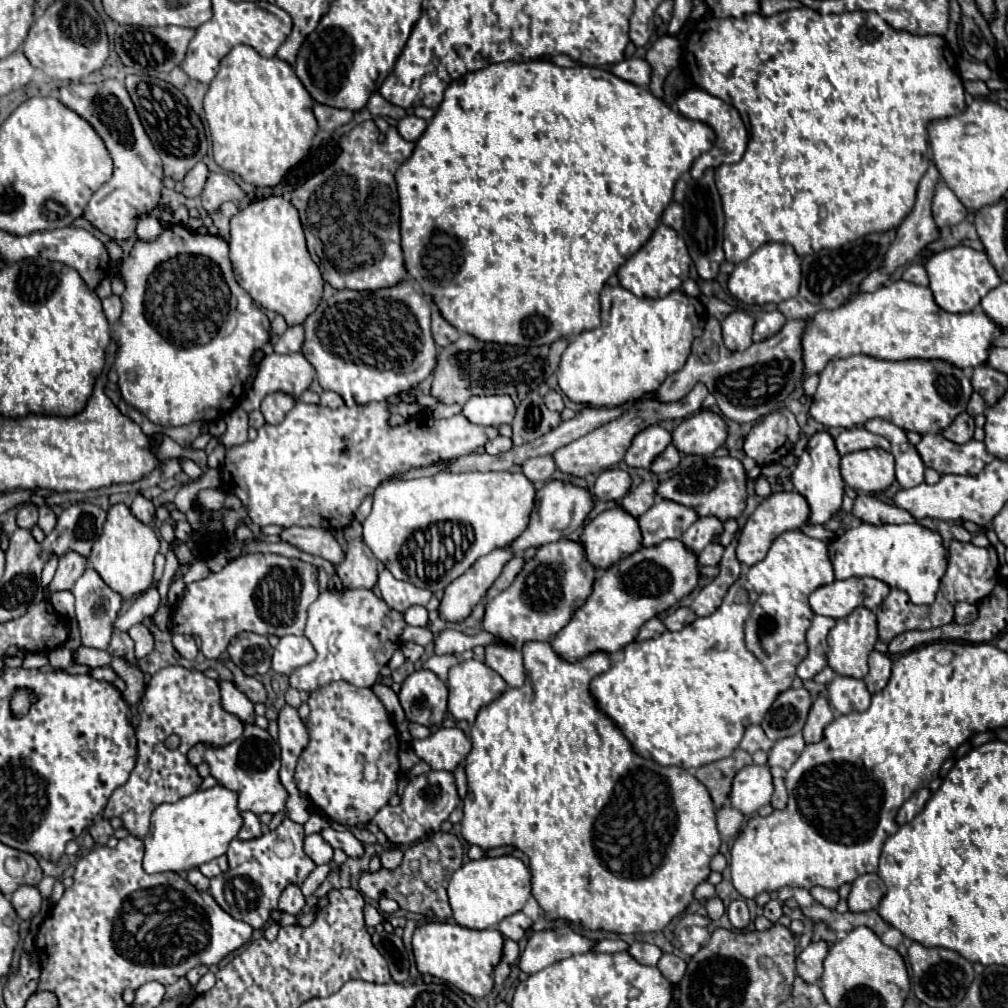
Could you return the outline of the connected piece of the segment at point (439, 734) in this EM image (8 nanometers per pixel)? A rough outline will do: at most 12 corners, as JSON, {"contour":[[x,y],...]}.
{"contour":[[397,726],[401,742],[433,770],[453,772],[471,742],[459,728],[439,728],[425,740]]}

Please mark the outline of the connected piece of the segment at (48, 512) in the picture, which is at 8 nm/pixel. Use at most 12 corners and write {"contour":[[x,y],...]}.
{"contour":[[34,494],[30,501],[39,509],[39,528],[49,534],[57,516],[43,497]]}

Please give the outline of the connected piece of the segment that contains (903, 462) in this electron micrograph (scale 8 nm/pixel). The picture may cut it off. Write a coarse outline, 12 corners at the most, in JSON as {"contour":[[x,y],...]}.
{"contour":[[873,418],[865,428],[891,442],[901,488],[923,482],[925,464],[907,432]]}

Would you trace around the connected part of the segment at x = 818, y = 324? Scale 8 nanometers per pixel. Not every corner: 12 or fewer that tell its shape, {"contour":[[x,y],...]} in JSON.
{"contour":[[895,280],[819,310],[803,374],[859,352],[975,368],[997,326]]}

